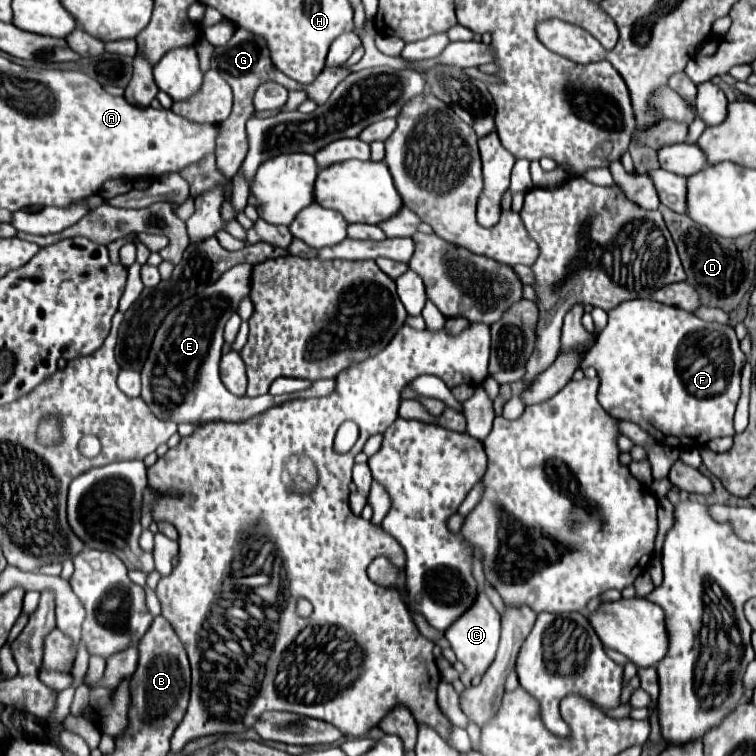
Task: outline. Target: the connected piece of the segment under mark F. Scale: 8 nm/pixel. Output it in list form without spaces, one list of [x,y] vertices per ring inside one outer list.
[[[653,299],[623,301],[621,305],[617,305],[617,309],[611,309],[607,327],[603,331],[599,331],[599,337],[597,337],[595,345],[579,361],[579,369],[587,369],[587,367],[597,369],[597,375],[599,375],[599,381],[601,381],[601,385],[599,385],[599,403],[611,417],[631,421],[631,423],[639,425],[657,443],[667,445],[667,447],[685,447],[685,445],[695,445],[699,441],[701,441],[701,445],[705,445],[711,439],[733,435],[733,413],[735,413],[735,407],[737,407],[737,401],[739,401],[739,395],[741,395],[741,369],[743,369],[743,365],[745,365],[745,353],[739,349],[739,339],[735,337],[735,329],[731,325],[707,323],[707,321],[695,317],[689,311],[683,311],[683,309],[673,307],[673,305],[657,303]]]

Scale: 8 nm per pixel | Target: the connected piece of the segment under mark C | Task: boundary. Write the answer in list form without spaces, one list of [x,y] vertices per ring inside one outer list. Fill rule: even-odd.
[[[481,591],[481,597],[477,597],[477,605],[473,605],[473,609],[469,609],[469,613],[465,613],[465,617],[461,617],[461,621],[457,621],[457,625],[451,625],[449,645],[455,651],[457,659],[465,665],[465,673],[461,673],[461,681],[465,685],[469,685],[473,677],[485,675],[485,671],[489,669],[489,665],[493,663],[493,659],[497,655],[499,613],[493,607],[493,603],[487,597],[483,597],[483,591]]]

